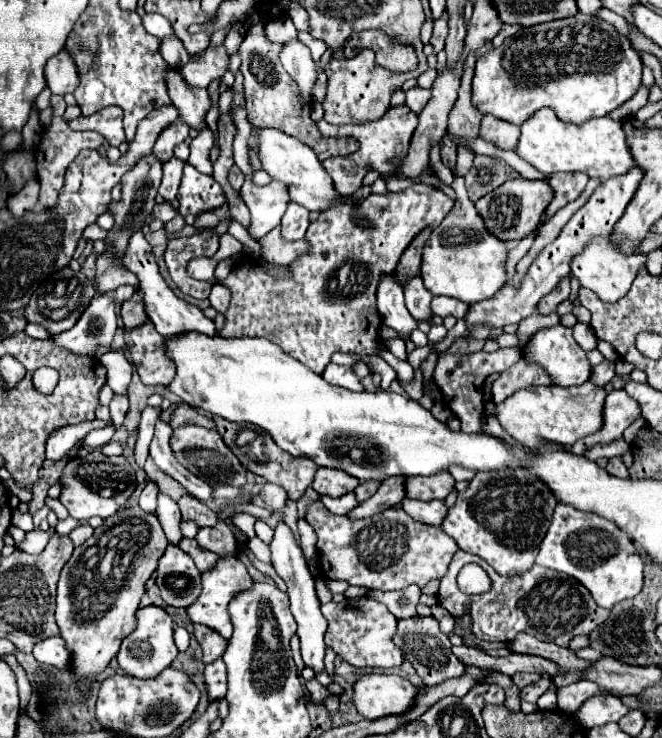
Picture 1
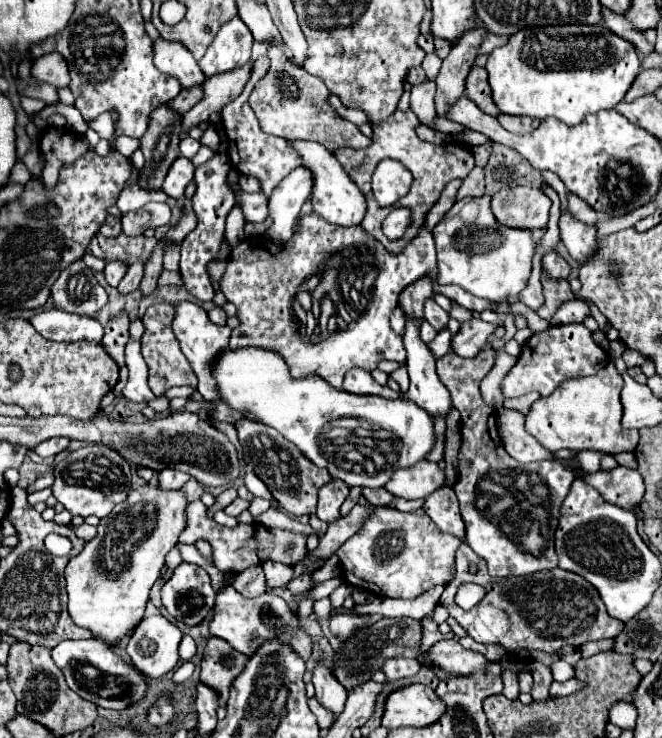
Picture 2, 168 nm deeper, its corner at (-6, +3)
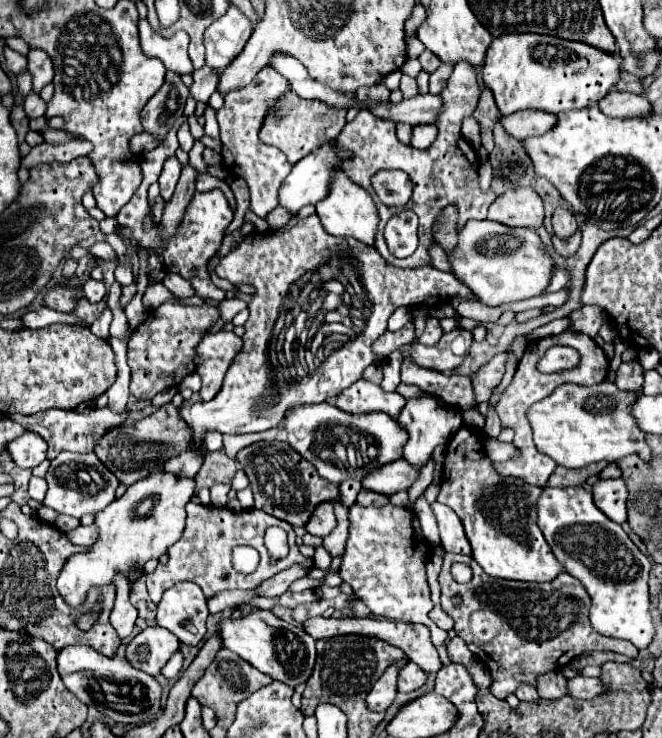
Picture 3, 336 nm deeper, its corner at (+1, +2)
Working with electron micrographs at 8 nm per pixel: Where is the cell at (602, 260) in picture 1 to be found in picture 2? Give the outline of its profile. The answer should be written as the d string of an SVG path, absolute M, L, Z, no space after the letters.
M554 174L553 182L549 182L559 195L561 206L561 216L559 219L559 231L561 231L561 241L567 247L569 255L579 263L587 263L587 259L595 253L597 249L597 239L595 239L595 227L585 225L577 221L567 210L567 190L563 182Z

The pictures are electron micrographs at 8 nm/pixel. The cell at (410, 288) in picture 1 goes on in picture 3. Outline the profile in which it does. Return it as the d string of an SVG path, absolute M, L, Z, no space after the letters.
M430 316L430 318L426 320L426 330L424 330L424 334L418 338L418 342L426 344L426 346L432 346L432 344L436 344L436 342L440 340L440 336L442 336L440 320L434 318L434 316Z

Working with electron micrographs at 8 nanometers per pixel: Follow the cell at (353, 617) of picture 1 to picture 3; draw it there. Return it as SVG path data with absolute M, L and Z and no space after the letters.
M408 662L398 672L398 690L408 692L414 688L420 688L426 682L426 672L422 672L414 662Z

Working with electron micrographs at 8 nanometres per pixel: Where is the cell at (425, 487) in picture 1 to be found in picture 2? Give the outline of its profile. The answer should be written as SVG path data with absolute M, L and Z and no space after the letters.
M423 459L411 467L397 469L387 481L385 489L395 497L421 499L437 491L443 485L443 481L445 481L445 475L439 469L439 465Z

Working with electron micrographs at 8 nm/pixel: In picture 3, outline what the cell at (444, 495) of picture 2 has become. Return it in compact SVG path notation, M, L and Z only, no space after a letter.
M438 500L430 508L438 520L444 550L446 552L458 552L458 554L470 554L470 544L468 544L468 538L464 534L462 522L456 516L456 512L452 508L440 504Z

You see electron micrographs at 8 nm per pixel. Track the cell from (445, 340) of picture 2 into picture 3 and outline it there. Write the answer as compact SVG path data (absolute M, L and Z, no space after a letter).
M410 342L408 346L402 346L402 382L404 384L414 384L418 388L422 388L424 392L430 392L434 396L438 396L440 400L444 400L446 404L466 410L474 406L474 394L472 394L472 382L468 376L460 376L460 374L442 374L438 370L424 370L422 366L416 366L416 362L412 362L410 352L412 352L414 342Z

